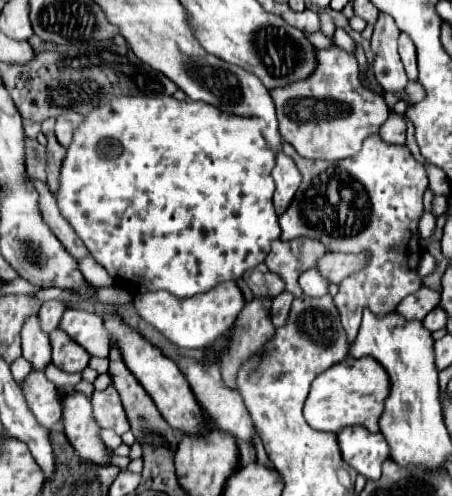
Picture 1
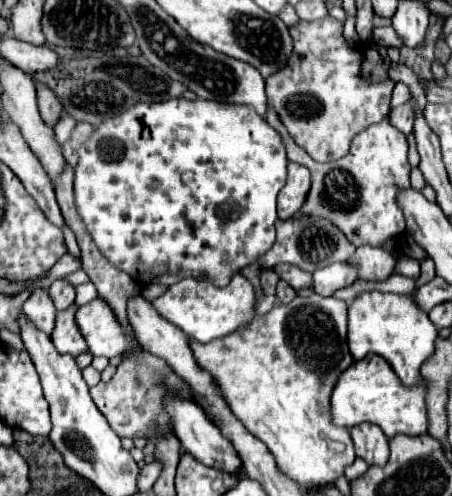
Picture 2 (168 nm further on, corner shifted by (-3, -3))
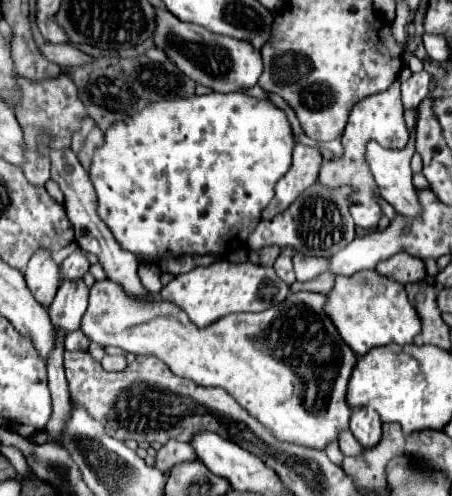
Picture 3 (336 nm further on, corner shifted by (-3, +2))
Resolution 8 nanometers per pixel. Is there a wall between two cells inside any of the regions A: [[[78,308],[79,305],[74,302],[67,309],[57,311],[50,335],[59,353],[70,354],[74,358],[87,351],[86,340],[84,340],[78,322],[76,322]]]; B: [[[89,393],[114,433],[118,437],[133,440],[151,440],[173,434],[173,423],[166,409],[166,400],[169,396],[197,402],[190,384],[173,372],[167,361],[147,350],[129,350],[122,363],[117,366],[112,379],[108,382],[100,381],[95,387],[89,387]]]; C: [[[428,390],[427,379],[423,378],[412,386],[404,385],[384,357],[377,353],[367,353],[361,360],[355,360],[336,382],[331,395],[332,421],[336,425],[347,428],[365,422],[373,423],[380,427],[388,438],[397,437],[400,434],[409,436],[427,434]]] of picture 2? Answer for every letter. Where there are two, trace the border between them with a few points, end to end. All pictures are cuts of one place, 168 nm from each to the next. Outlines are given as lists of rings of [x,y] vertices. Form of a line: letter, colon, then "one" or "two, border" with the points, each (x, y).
A: one
B: one
C: one

